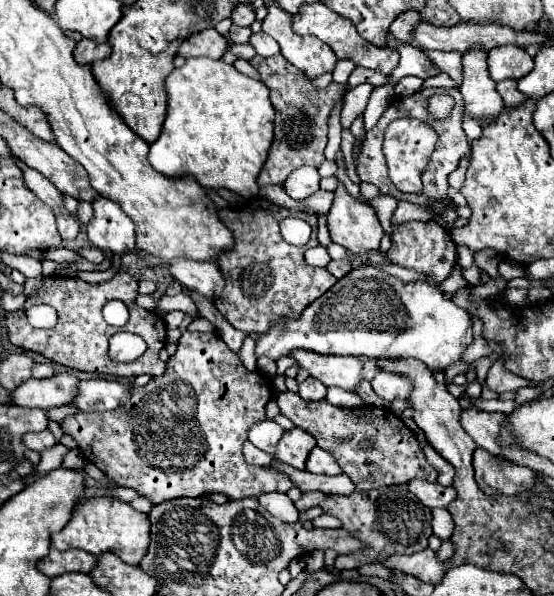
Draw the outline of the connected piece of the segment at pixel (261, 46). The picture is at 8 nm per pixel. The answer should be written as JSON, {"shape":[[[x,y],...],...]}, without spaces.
{"shape":[[[264,32],[252,34],[252,36],[250,36],[250,44],[254,46],[256,54],[260,54],[260,56],[274,56],[274,54],[280,52],[278,42],[276,42],[272,36],[264,34]]]}

